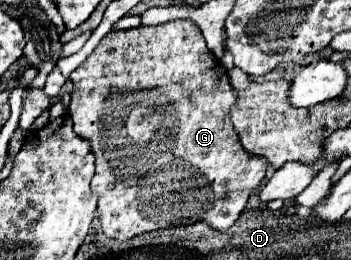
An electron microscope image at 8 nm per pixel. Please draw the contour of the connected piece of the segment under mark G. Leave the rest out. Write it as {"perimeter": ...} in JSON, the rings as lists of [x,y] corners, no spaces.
{"perimeter":[[[170,20],[158,26],[140,26],[132,30],[120,30],[120,32],[108,32],[96,46],[96,50],[70,74],[70,80],[76,84],[76,90],[72,94],[70,112],[74,122],[76,136],[90,140],[90,148],[96,156],[96,174],[92,178],[90,188],[98,194],[98,218],[102,224],[102,232],[108,238],[116,240],[128,240],[144,232],[160,230],[160,228],[176,228],[176,226],[190,226],[196,222],[206,222],[210,228],[218,232],[226,232],[242,214],[248,198],[252,192],[260,186],[264,172],[266,172],[266,160],[252,160],[248,152],[242,148],[236,130],[230,122],[230,106],[236,102],[236,94],[232,92],[232,86],[228,82],[228,76],[222,68],[222,64],[208,52],[204,36],[200,28],[190,20]]]}

